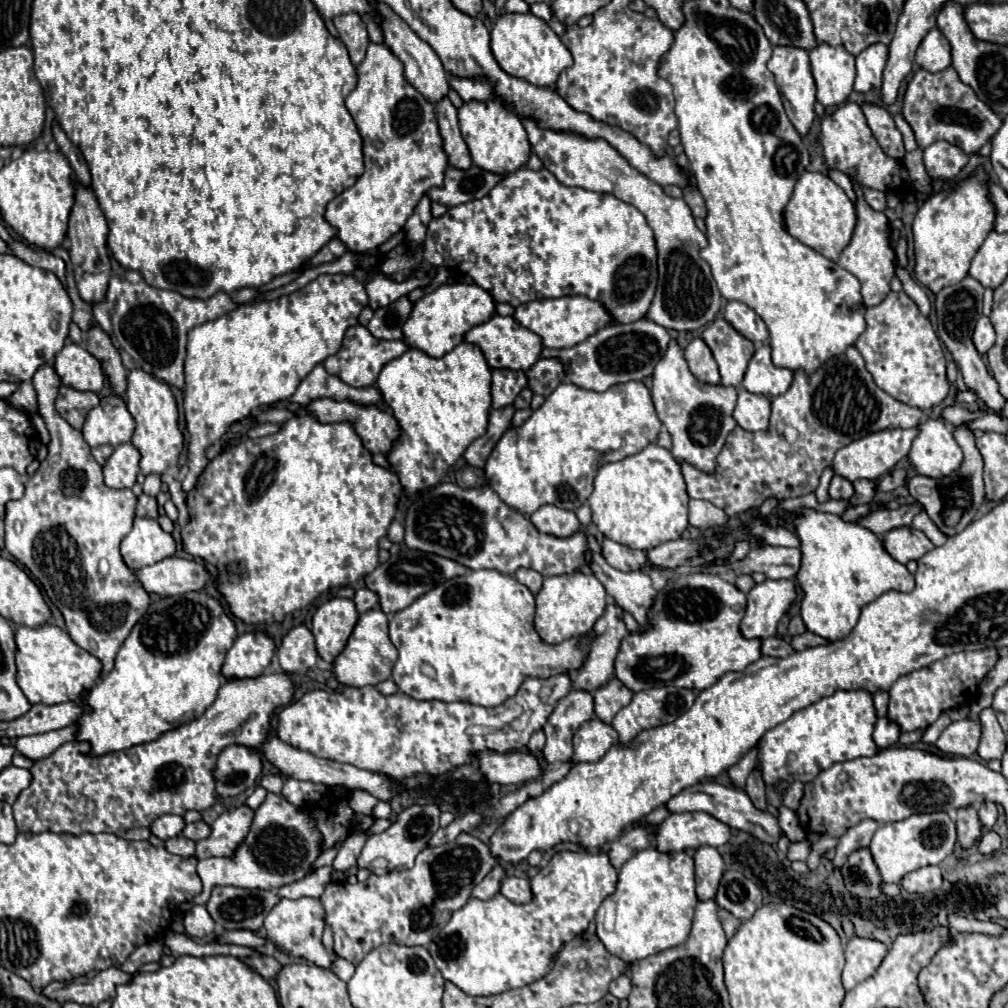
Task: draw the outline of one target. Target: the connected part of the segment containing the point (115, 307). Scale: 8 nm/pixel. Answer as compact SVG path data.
M126 271L110 279L106 299L94 305L94 319L110 335L128 371L142 369L172 387L184 389L188 331L232 309L236 309L236 303L226 293L216 293L210 299L188 299L178 291L150 287L138 271Z

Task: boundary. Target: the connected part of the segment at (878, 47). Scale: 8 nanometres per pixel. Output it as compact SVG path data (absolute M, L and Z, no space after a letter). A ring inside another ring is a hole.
M874 43L856 57L856 81L854 91L866 93L870 89L882 87L882 71L888 61L888 47L884 43Z

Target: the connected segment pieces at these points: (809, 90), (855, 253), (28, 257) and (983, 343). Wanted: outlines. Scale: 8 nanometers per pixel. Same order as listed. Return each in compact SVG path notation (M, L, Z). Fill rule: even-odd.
M776 45L772 59L768 61L768 69L776 77L776 85L782 97L782 103L786 107L786 115L796 127L800 135L806 135L812 121L814 121L814 103L816 103L816 87L814 87L814 77L810 71L810 59L808 51L800 47L790 47L790 45Z
M852 181L854 185L854 193L856 193L856 229L852 233L850 243L846 245L846 249L840 253L838 257L838 265L844 267L846 271L850 271L862 285L862 301L866 307L874 307L878 305L888 293L890 293L890 279L896 273L896 255L894 255L894 247L890 241L892 235L892 227L888 223L888 217L880 211L874 211L866 201L864 201L864 187L856 181Z
M12 241L8 247L10 247L12 255L16 255L18 259L26 261L28 265L34 265L34 267L40 267L40 269L46 269L46 271L52 271L62 283L66 283L64 281L64 261L60 257L54 257L52 253L48 253L44 249L34 251L28 245L24 245L22 241Z
M980 317L976 327L974 327L974 335L972 335L972 341L976 345L976 351L980 355L984 355L996 341L996 335L994 335L994 327L990 323L988 317Z

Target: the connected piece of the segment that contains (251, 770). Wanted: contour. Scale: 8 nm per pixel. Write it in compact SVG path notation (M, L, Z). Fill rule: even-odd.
M230 745L218 757L216 791L220 797L236 797L256 785L262 773L262 759L254 747Z

